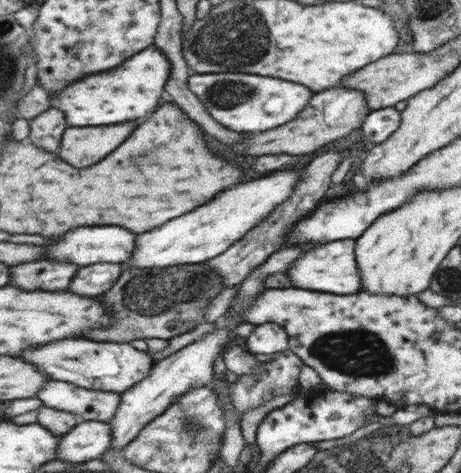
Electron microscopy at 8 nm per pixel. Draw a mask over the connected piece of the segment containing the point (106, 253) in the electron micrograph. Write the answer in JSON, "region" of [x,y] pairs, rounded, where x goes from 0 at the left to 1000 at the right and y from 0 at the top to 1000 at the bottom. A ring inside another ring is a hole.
{"region":[[[193,478],[193,482],[171,482],[150,490],[150,499],[137,499],[124,507],[119,520],[102,524],[106,550],[150,550],[158,558],[193,562],[210,554],[241,554],[241,558],[262,558],[284,545],[284,533],[293,524],[293,495],[258,482],[258,478]]]}

